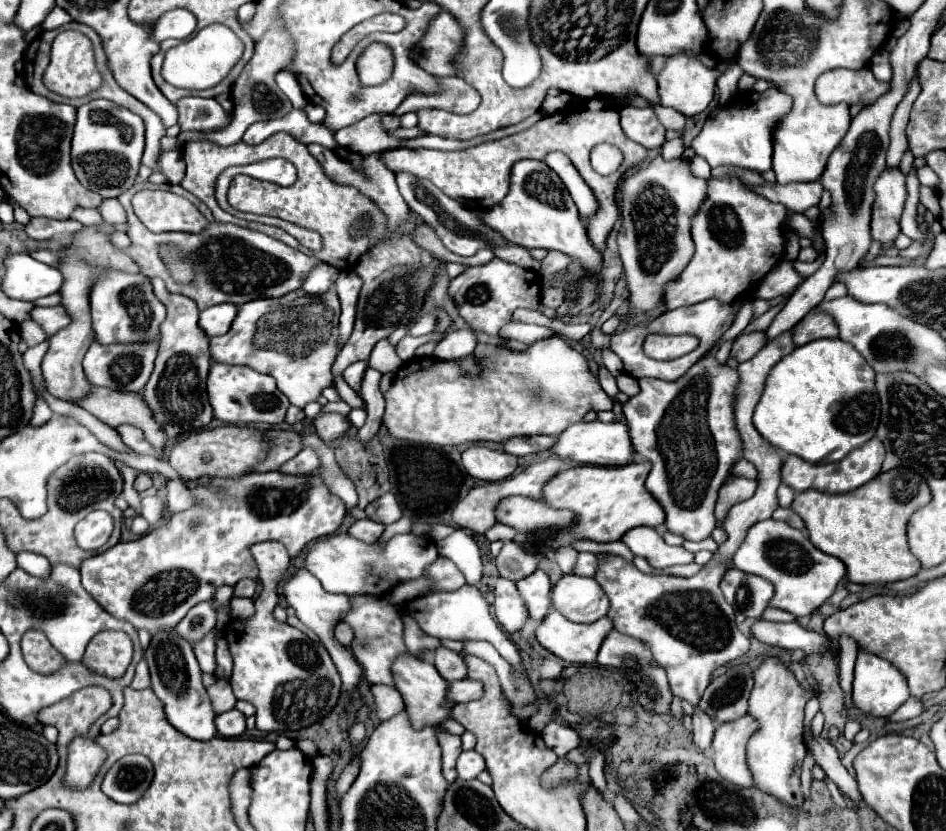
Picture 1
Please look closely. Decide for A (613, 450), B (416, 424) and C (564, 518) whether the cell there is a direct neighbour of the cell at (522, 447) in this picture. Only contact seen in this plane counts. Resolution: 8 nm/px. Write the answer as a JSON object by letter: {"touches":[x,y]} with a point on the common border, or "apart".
{"A":{"touches":[552,445]},"B":{"touches":[529,435]},"C":"apart"}

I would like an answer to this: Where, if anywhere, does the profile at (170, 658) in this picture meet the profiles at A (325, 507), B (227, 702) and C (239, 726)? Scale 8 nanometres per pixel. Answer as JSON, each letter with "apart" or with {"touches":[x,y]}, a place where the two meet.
{"A":{"touches":[163,630]},"B":{"touches":[210,701]},"C":{"touches":[215,724]}}

